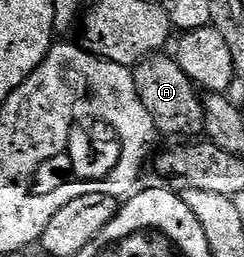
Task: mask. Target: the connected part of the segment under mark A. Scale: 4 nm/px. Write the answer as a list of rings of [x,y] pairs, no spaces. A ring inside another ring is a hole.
[[[154,55],[144,57],[132,70],[135,91],[147,107],[153,120],[153,128],[158,134],[166,133],[173,139],[197,139],[205,132],[203,119],[203,99],[189,76],[179,67],[172,56]],[[198,136],[198,137],[197,137]]]

